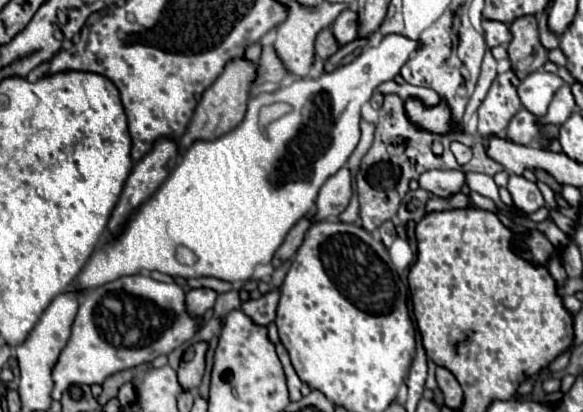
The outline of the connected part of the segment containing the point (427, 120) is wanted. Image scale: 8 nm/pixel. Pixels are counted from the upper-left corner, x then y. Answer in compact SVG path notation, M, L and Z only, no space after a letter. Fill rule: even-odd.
M409 98L409 100L405 100L405 110L407 110L407 116L411 118L411 122L415 122L419 128L425 128L429 132L445 134L453 126L445 100L441 100L441 104L437 104L433 108L425 108L419 100Z

